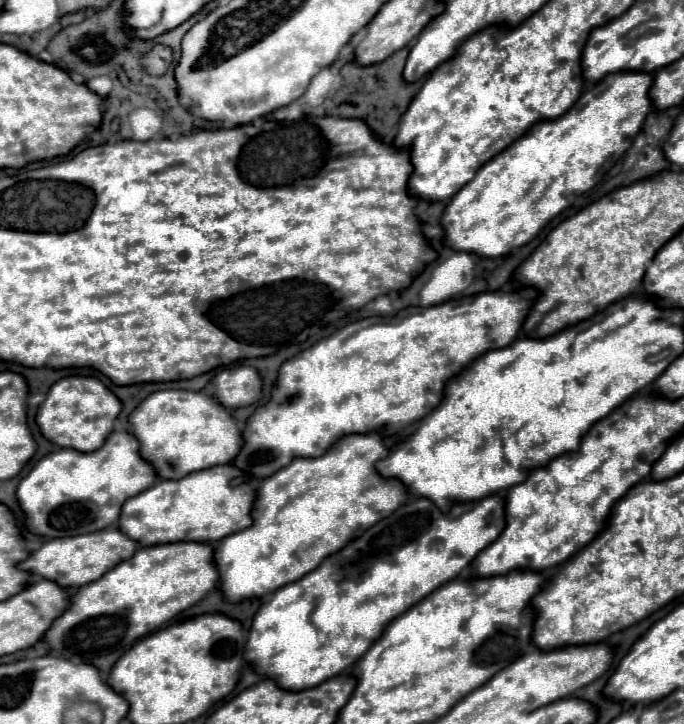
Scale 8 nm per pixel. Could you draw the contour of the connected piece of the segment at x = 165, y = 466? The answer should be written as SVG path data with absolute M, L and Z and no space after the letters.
M180 389L154 391L144 401L140 401L140 405L130 413L128 421L132 425L132 435L140 443L142 459L146 459L154 467L160 479L176 481L194 471L210 469L214 465L226 465L238 455L238 449L242 447L242 435L234 417L222 405L218 405L214 397L210 397L204 391L180 391Z

